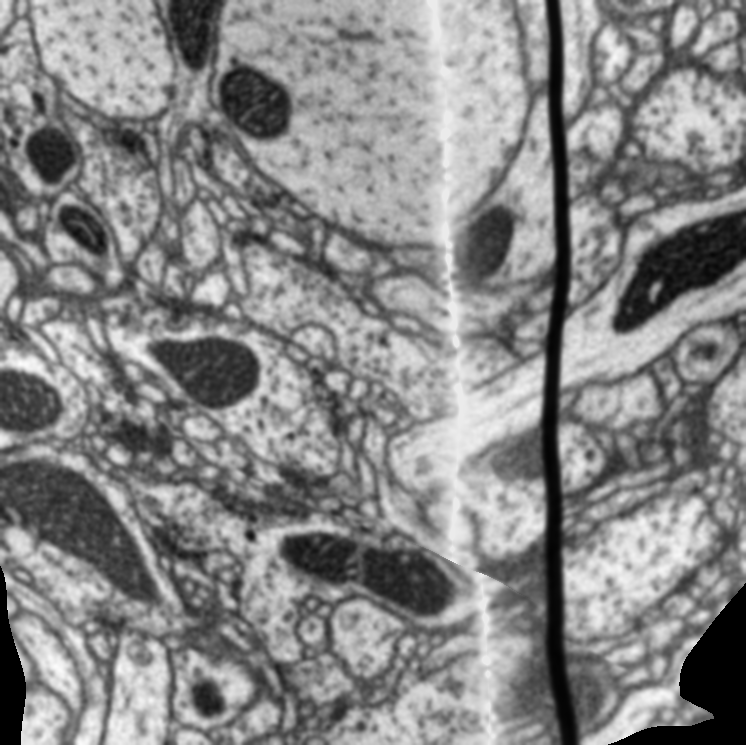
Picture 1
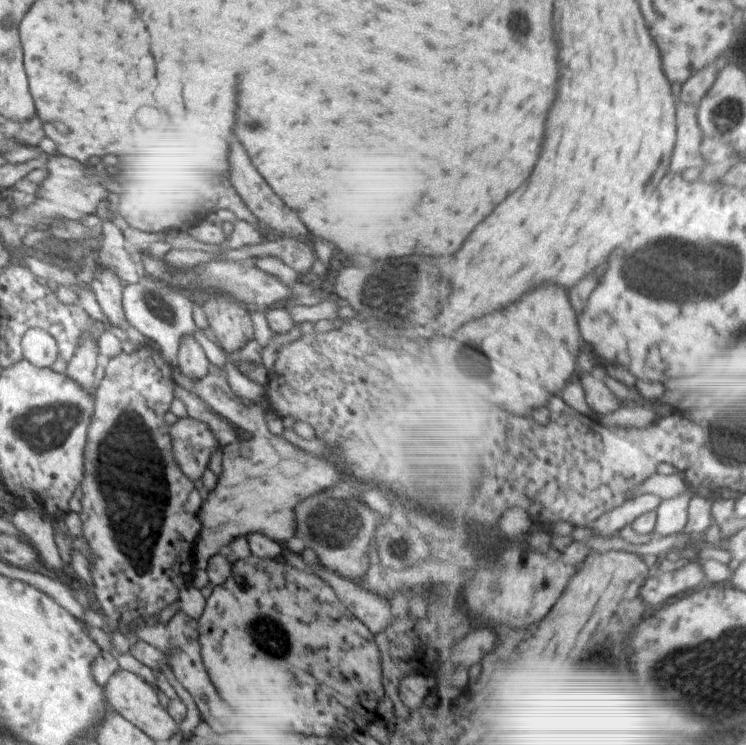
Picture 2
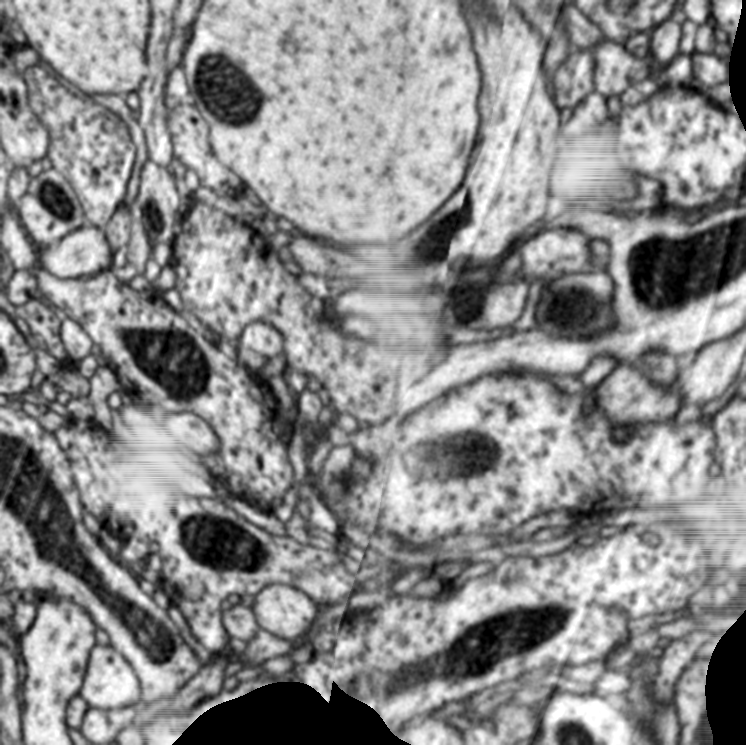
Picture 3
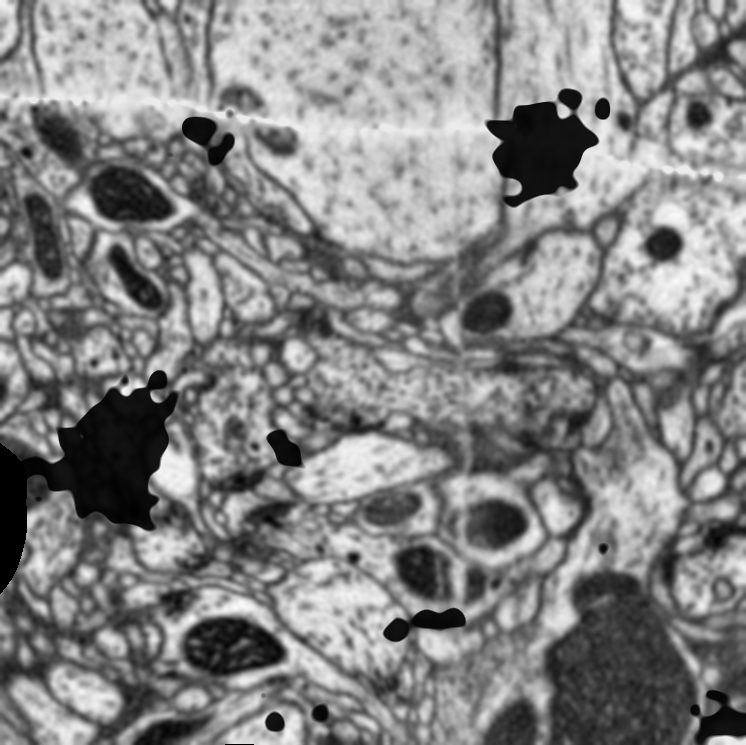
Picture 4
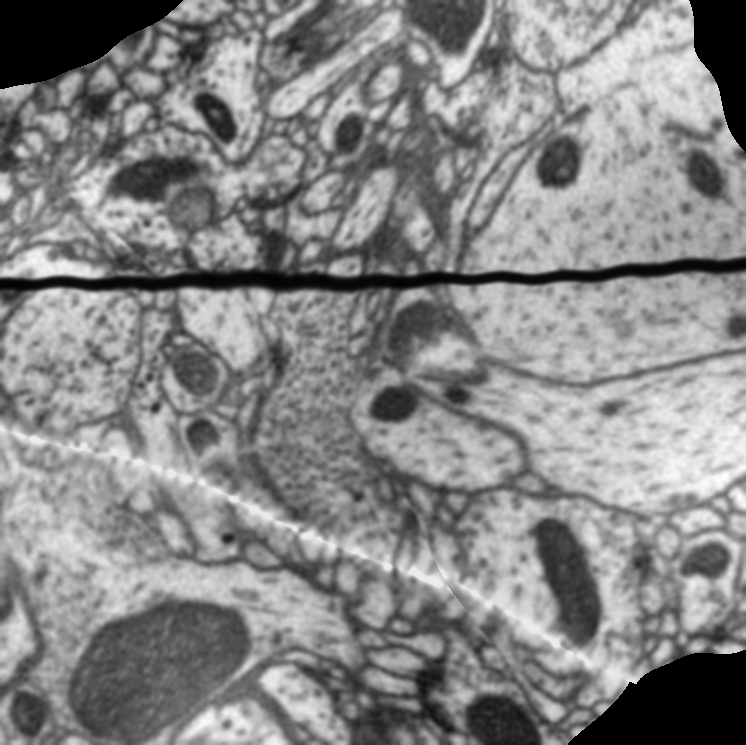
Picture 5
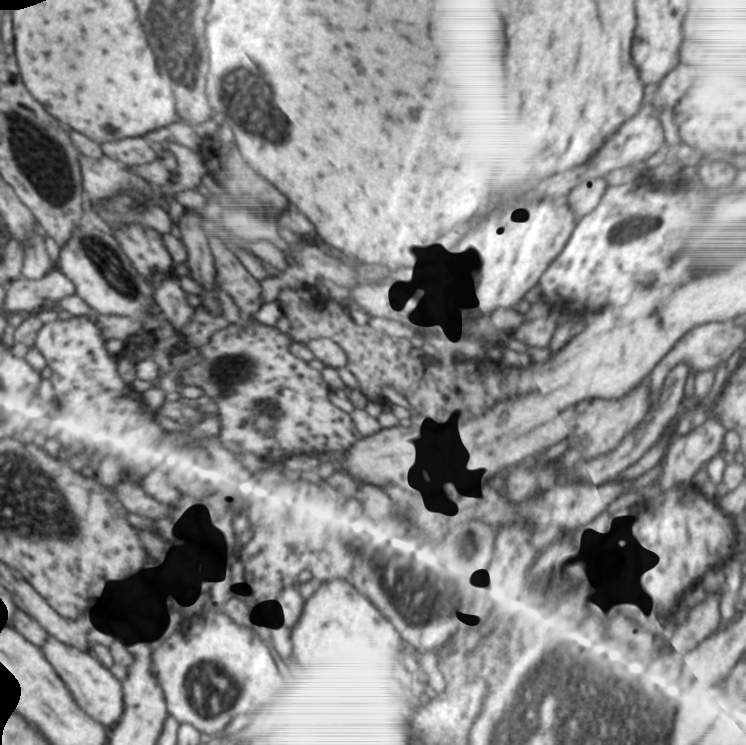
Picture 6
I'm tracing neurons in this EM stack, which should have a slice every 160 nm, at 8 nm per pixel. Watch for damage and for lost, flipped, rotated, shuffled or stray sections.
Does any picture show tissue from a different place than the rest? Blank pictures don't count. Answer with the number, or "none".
none

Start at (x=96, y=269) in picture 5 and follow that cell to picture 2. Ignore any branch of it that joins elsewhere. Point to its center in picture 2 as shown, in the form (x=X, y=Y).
(x=180, y=639)

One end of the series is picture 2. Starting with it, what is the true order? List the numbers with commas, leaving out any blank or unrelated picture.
2, 5, 4, 6, 1, 3

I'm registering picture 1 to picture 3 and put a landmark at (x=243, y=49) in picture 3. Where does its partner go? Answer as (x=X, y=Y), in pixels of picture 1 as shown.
(x=265, y=55)

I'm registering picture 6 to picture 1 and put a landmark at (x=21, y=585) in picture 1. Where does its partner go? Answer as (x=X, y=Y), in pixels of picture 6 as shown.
(x=16, y=588)

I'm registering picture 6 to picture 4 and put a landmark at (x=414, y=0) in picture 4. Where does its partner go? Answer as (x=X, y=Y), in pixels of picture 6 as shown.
(x=412, y=1)

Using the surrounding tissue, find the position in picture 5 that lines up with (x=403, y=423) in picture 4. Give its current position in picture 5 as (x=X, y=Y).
(x=298, y=383)

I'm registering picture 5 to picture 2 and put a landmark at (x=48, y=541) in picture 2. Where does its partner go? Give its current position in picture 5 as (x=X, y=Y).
(x=90, y=99)

